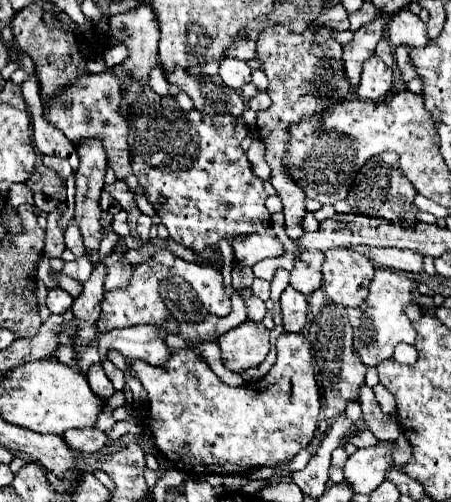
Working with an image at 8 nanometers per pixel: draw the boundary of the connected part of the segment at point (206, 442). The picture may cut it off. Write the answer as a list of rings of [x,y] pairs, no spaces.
[[[281,333],[277,337],[277,361],[263,377],[263,389],[255,385],[229,387],[191,349],[171,353],[167,365],[145,365],[145,389],[149,393],[148,427],[154,444],[169,463],[185,473],[245,473],[253,467],[271,467],[293,459],[315,437],[321,395],[315,381],[311,345],[303,333]]]

